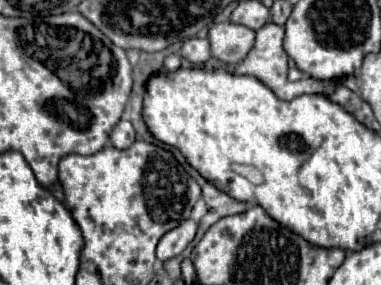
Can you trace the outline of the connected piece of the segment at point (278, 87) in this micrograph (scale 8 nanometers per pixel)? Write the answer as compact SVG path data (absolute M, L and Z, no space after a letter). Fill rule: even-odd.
M266 23L264 27L260 27L256 31L256 41L254 41L254 47L250 49L250 53L246 55L246 59L236 67L236 73L240 75L252 75L256 79L260 79L264 85L268 85L280 99L294 99L298 95L304 95L304 93L322 93L322 95L332 95L336 91L336 83L334 81L322 81L322 79L310 79L308 81L296 81L296 83L290 83L288 81L288 55L282 47L282 41L284 41L284 27L276 25L276 23Z

